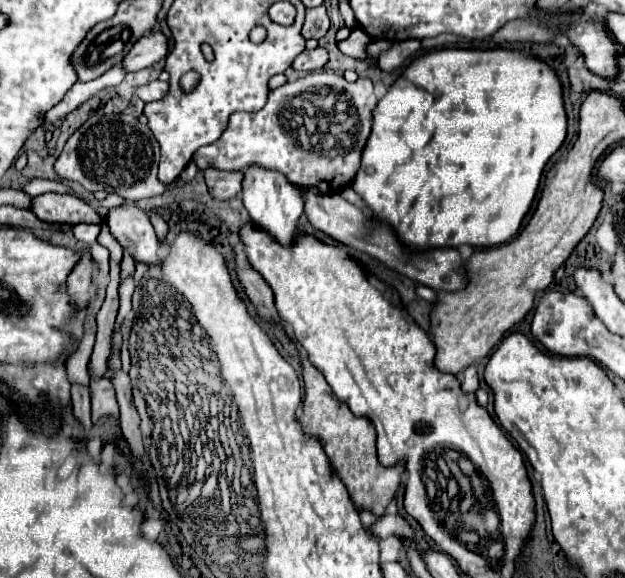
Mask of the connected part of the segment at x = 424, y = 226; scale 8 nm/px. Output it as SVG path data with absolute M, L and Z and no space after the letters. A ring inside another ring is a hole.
M500 47L473 48L468 51L441 48L424 54L420 59L414 59L404 68L404 73L399 75L398 81L388 89L388 93L378 101L376 109L372 111L372 133L364 145L362 163L350 187L364 199L364 203L372 211L372 217L376 221L390 225L396 231L402 245L410 249L424 251L424 249L460 247L460 245L472 245L476 249L494 247L508 243L518 233L522 219L536 197L544 165L560 149L564 137L566 137L566 113L562 103L562 87L556 73L546 63L534 59L532 55L506 51L506 48Z

